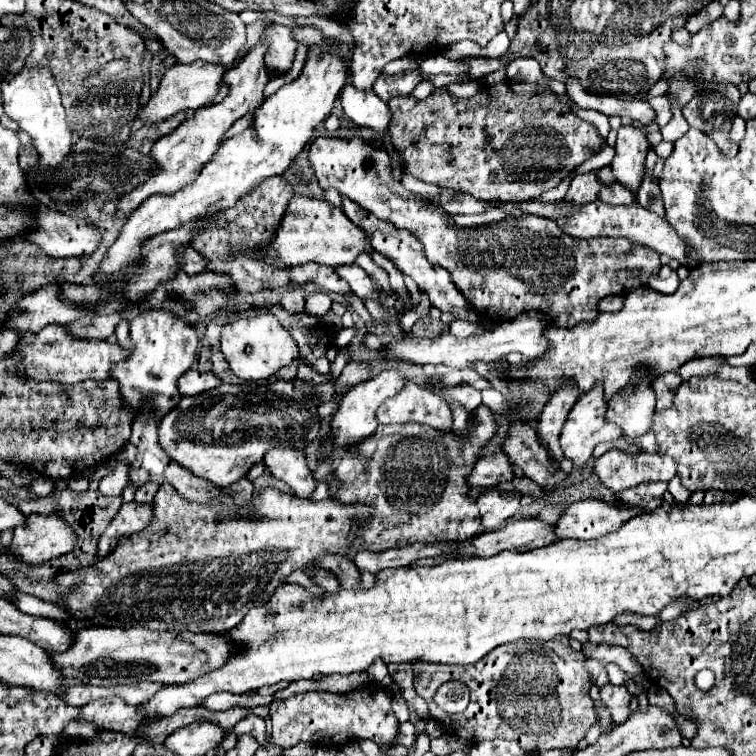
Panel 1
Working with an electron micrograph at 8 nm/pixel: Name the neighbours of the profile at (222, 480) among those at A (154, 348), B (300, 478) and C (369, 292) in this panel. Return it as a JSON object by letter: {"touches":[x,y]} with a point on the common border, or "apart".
{"A":{"touches":[172,409]},"B":{"touches":[283,445]},"C":"apart"}

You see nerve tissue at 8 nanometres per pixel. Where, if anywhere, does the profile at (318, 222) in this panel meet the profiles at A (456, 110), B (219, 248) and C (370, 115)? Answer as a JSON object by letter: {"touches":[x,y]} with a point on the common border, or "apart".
{"A":"apart","B":{"touches":[270,240]},"C":"apart"}

